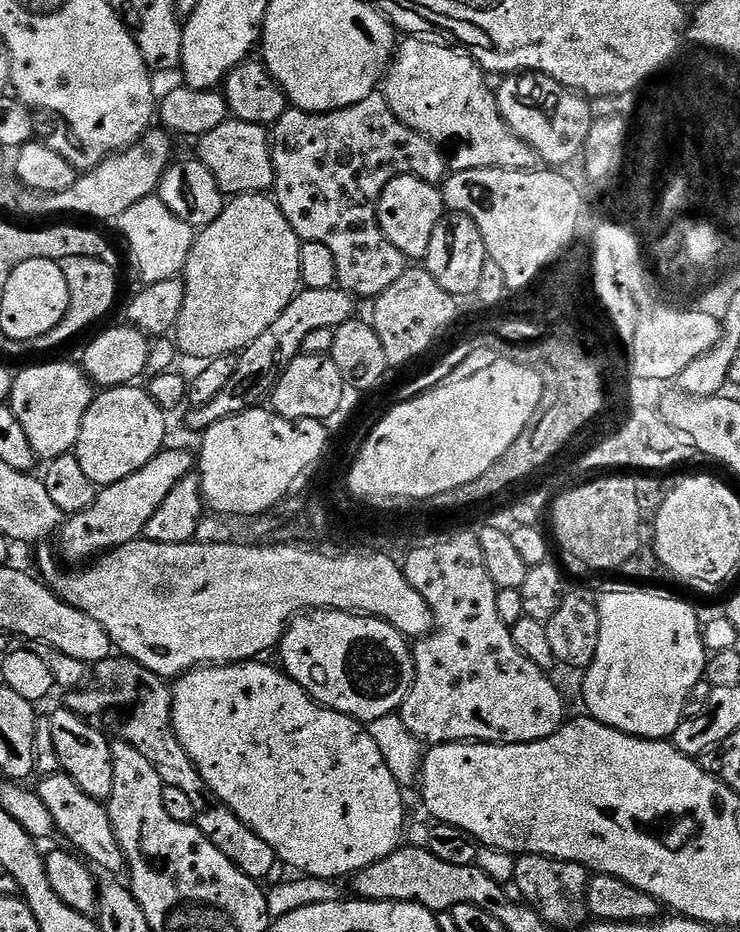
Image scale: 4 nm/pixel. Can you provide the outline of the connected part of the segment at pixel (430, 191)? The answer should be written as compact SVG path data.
M395 176L382 190L376 204L376 220L380 223L382 234L404 257L412 262L423 261L426 250L430 250L430 238L434 235L434 226L446 214L444 193L439 187L417 176Z

